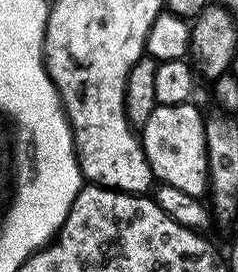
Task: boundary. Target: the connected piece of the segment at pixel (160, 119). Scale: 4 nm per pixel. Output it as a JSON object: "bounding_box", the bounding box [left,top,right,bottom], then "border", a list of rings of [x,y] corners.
{"bounding_box":[142,100,208,200],"border":[[[187,100],[157,104],[142,128],[142,141],[153,179],[200,200],[208,194],[208,148],[204,131],[206,118],[194,103]]]}

